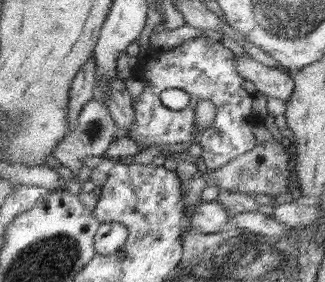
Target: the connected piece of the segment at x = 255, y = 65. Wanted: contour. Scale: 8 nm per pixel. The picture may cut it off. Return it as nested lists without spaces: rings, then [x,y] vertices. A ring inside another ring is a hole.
[[[235,56],[235,69],[245,80],[253,82],[257,92],[264,95],[280,98],[286,102],[293,93],[295,82],[290,72],[281,72],[276,67],[262,64],[247,56]]]

